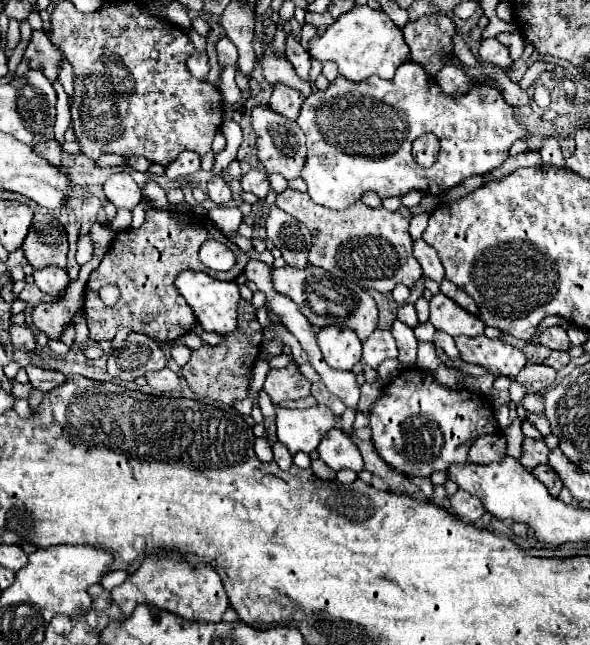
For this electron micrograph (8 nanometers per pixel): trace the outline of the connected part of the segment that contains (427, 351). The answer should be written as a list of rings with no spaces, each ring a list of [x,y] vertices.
[[[418,341],[418,367],[426,369],[426,371],[436,371],[438,365],[442,365],[442,361],[438,361],[436,353],[434,353],[434,343],[424,343]]]

